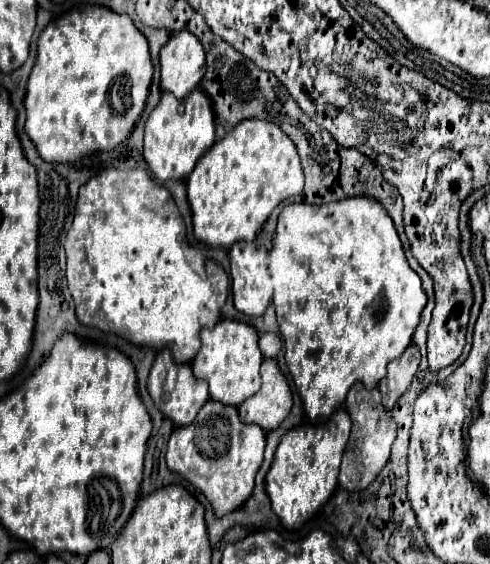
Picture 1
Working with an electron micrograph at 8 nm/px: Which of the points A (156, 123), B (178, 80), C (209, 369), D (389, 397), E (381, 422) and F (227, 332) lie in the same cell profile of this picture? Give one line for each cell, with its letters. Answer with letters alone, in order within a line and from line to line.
A
B
C F
D
E

